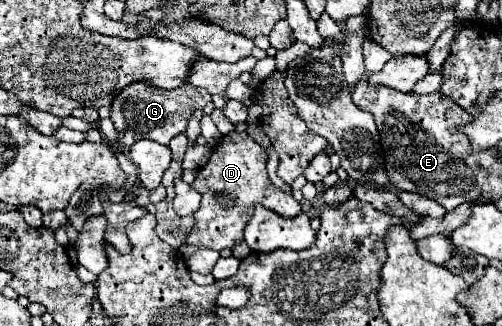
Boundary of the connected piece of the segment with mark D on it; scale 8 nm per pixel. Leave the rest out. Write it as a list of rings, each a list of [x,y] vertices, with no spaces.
[[[230,132],[226,136],[222,136],[222,142],[218,142],[212,150],[212,156],[210,160],[198,168],[196,172],[196,180],[194,180],[194,188],[202,194],[202,202],[200,202],[200,208],[194,212],[194,218],[196,218],[196,226],[192,228],[192,232],[188,234],[188,240],[186,244],[194,244],[198,248],[212,248],[212,250],[222,250],[222,248],[234,248],[236,244],[242,242],[242,234],[244,234],[244,226],[248,224],[250,216],[252,216],[252,208],[256,202],[262,202],[264,208],[280,214],[280,216],[286,216],[286,218],[292,218],[292,216],[298,216],[300,214],[300,204],[294,200],[292,194],[284,194],[282,190],[278,190],[270,178],[268,178],[268,172],[266,172],[266,150],[256,144],[246,132]]]

